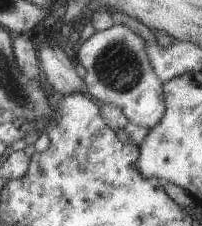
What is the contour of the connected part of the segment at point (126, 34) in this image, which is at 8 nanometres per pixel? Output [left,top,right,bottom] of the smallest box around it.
[77,24,166,130]

